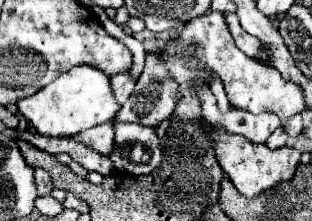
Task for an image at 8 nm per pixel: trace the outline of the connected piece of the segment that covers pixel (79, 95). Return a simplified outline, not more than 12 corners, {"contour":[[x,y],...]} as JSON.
{"contour":[[62,73],[18,109],[40,135],[70,137],[114,121],[110,77]]}

